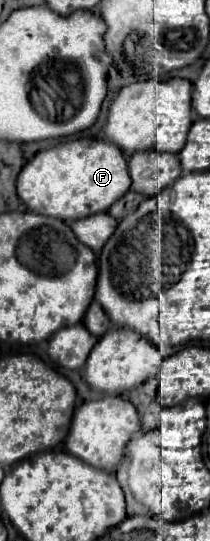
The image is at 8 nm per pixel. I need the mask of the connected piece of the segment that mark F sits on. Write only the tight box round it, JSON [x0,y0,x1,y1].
[17,138,131,220]

